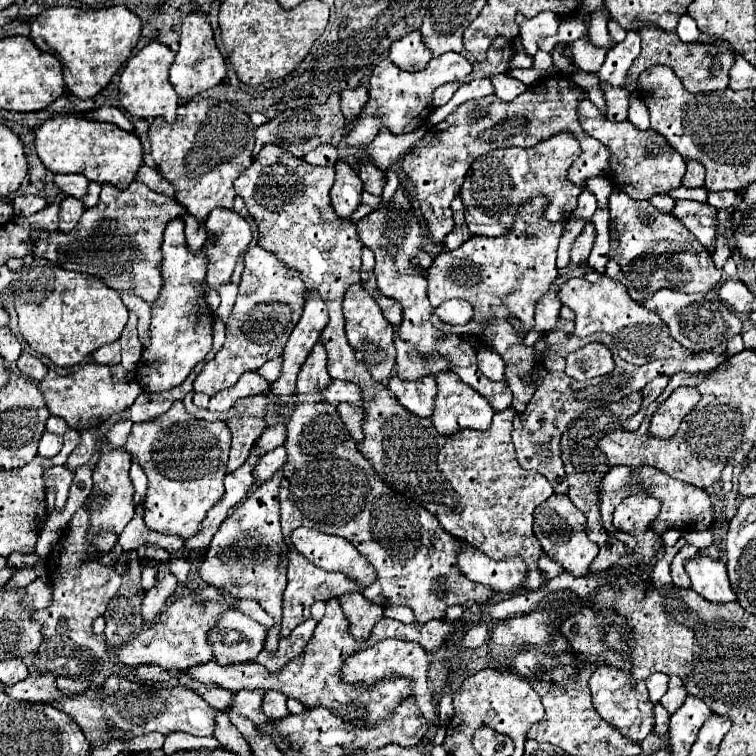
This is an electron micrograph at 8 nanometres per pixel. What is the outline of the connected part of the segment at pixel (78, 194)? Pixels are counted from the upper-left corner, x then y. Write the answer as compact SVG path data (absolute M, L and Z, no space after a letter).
M57 174L55 176L55 184L73 198L83 200L83 196L87 194L89 188L89 180L83 174Z

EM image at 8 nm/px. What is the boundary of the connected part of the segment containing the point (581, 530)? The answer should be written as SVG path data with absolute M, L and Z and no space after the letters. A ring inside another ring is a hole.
M551 494L545 502L541 502L535 512L533 512L535 524L533 524L533 532L537 536L537 540L541 542L545 554L559 562L567 572L575 574L575 576L583 576L589 572L589 564L595 560L599 546L593 544L585 532L585 524L587 518L581 510L577 510L577 506L569 500L567 494Z

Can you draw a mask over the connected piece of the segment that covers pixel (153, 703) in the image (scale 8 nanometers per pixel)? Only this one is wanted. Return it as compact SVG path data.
M51 672L47 674L29 674L25 680L21 680L15 686L7 686L7 694L15 700L25 702L47 702L61 712L69 714L79 728L83 730L89 744L101 746L109 740L131 740L141 734L149 732L189 732L193 736L213 736L215 726L215 710L191 688L175 686L169 690L157 690L151 686L135 684L121 676L111 676L107 682L95 690L85 690L81 694L67 696L57 688L57 676Z

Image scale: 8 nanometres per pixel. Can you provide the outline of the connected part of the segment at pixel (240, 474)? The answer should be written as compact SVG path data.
M253 446L249 458L235 472L229 472L225 476L225 494L223 494L223 498L215 504L215 508L209 510L209 516L205 516L205 524L201 524L201 532L197 536L193 536L193 540L185 540L185 548L189 552L199 554L209 546L213 534L219 530L219 526L227 518L229 510L235 504L239 504L243 500L243 496L247 496L249 488L253 486L253 480L255 480L253 470L259 464L259 460L261 460L261 452L259 452L257 446Z

